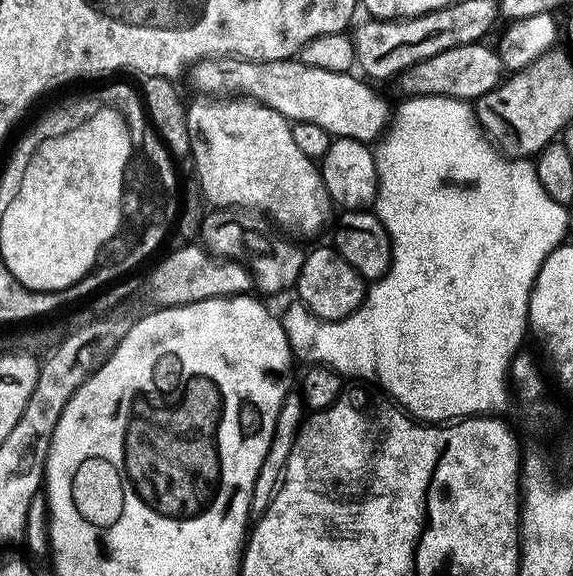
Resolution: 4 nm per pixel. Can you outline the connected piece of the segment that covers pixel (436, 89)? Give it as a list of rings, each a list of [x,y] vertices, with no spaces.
[[[469,43],[465,46],[441,51],[421,64],[407,70],[401,82],[407,85],[406,93],[411,96],[421,94],[443,94],[447,98],[474,100],[495,89],[502,81],[503,65],[498,53],[484,43]]]

